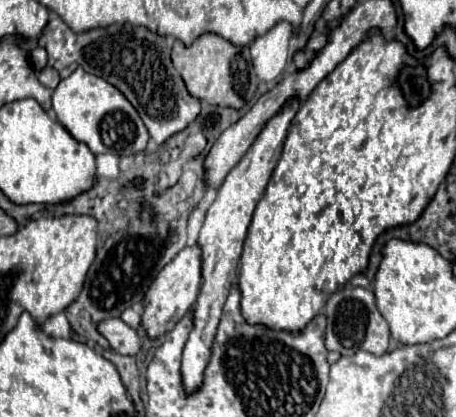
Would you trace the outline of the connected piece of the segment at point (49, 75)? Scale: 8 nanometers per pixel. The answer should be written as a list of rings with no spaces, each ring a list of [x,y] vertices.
[[[47,65],[47,67],[39,73],[39,81],[41,81],[45,87],[55,89],[55,87],[57,87],[57,83],[59,83],[59,73],[55,73],[55,69]]]

